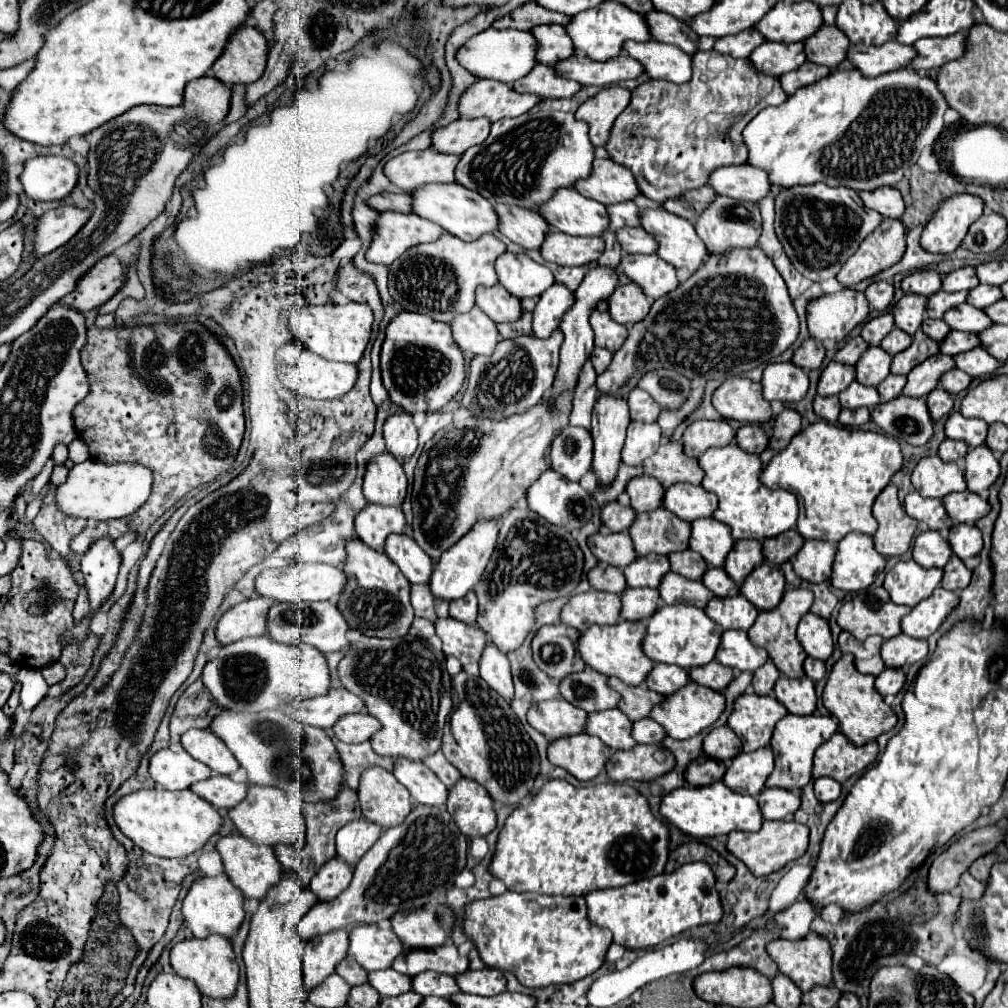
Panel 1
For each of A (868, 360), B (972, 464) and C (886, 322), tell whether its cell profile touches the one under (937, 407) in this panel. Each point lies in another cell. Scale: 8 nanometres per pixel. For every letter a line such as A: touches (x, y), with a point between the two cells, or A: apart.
A: apart
B: apart
C: apart

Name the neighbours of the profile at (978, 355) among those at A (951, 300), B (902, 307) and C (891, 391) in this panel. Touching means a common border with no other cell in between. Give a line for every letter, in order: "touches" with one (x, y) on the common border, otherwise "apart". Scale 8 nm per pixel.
A: apart
B: apart
C: apart

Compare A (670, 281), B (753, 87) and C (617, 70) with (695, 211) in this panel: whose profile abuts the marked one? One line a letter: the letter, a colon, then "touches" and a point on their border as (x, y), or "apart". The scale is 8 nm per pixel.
A: apart
B: touches (684, 191)
C: apart

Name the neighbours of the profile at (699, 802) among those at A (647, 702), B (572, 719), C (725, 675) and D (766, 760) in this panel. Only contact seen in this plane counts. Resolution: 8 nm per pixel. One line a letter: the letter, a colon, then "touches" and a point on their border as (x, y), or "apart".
A: apart
B: apart
C: apart
D: touches (737, 791)

